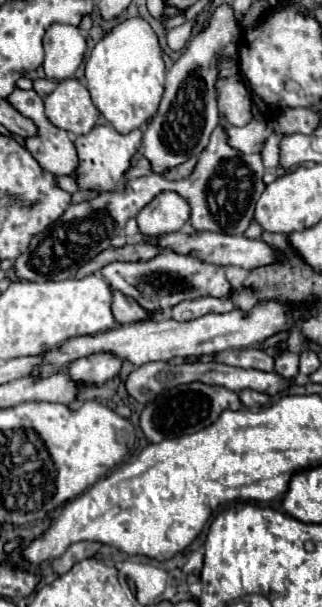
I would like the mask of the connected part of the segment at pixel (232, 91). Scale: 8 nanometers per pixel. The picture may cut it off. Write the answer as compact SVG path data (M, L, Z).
M237 76L219 78L215 90L217 90L219 112L221 116L225 116L225 120L229 120L231 126L249 124L249 120L253 120L251 96L241 78Z

